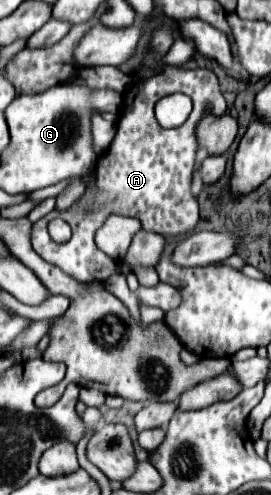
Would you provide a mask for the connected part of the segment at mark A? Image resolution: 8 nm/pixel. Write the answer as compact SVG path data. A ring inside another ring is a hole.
M170 68L162 76L154 76L144 80L138 86L132 102L124 102L116 136L110 148L96 162L94 188L86 188L82 198L74 202L68 210L54 210L34 222L32 226L32 246L34 250L50 264L62 268L66 274L82 280L82 282L104 282L112 272L116 272L118 260L108 258L98 250L94 242L96 230L104 224L110 214L122 214L138 218L142 230L156 232L164 238L186 236L194 230L198 222L198 202L190 192L192 170L196 158L196 134L194 128L204 114L204 106L212 104L212 112L216 116L226 114L226 100L218 88L218 78L212 70L184 70ZM174 92L182 92L192 98L194 110L188 116L188 122L174 130L166 130L156 122L154 104ZM52 218L62 218L72 228L72 238L64 244L52 242L48 236L48 222Z

